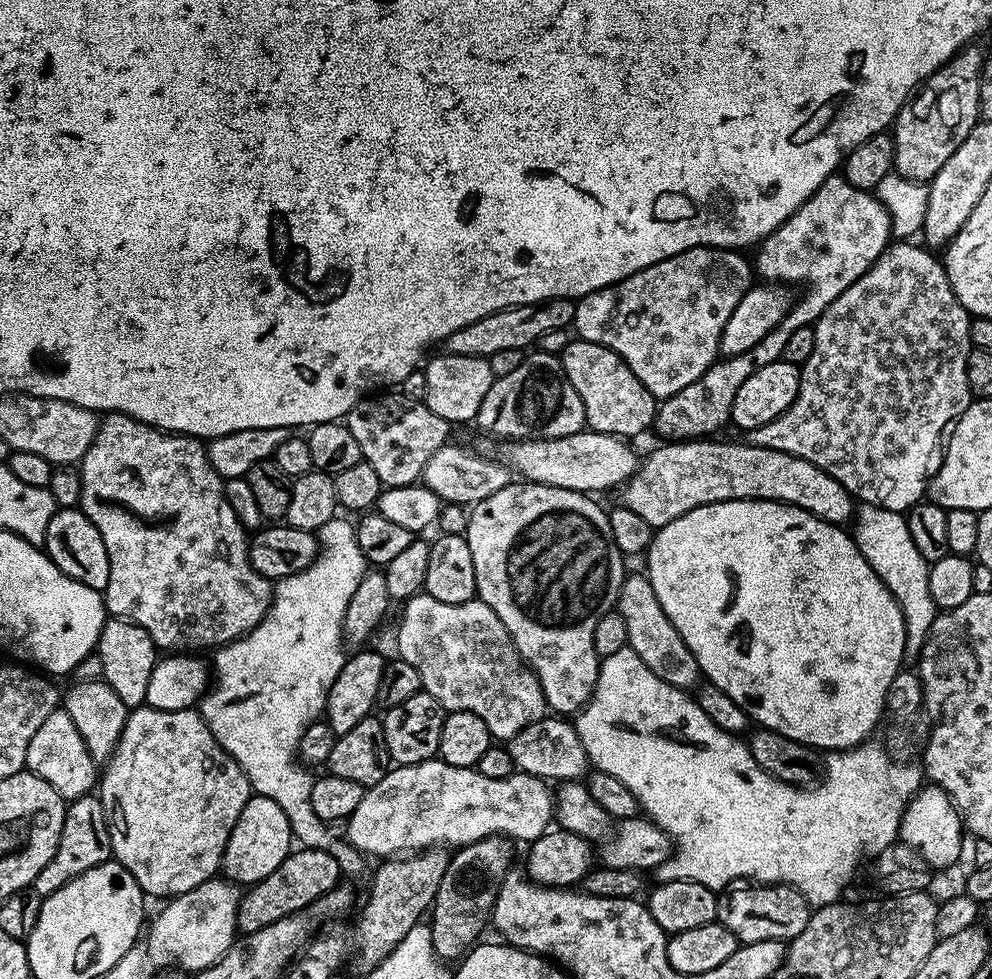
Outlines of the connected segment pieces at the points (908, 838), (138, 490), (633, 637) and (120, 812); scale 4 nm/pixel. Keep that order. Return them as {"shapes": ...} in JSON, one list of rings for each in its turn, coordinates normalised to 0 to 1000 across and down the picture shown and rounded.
{"shapes":[[[[946,803],[928,804],[915,818],[911,834],[907,837],[906,861],[911,861],[912,867],[920,866],[915,868],[922,871],[940,889],[956,887],[967,876],[968,869],[972,866],[972,854],[974,855],[974,847],[968,829],[960,821],[959,815]]],[[[111,421],[101,429],[101,438],[97,441],[95,451],[91,451],[91,460],[87,460],[87,464],[81,470],[79,479],[82,488],[79,518],[87,525],[87,529],[91,529],[91,533],[95,533],[95,537],[103,545],[103,555],[107,557],[107,570],[111,574],[111,590],[103,606],[105,620],[110,630],[132,633],[133,636],[143,639],[143,644],[151,648],[158,663],[169,668],[194,668],[202,664],[198,662],[217,664],[233,658],[235,654],[241,654],[244,650],[249,650],[254,642],[264,636],[274,617],[275,593],[260,586],[260,582],[256,582],[256,578],[251,574],[251,544],[244,537],[244,533],[240,533],[240,525],[236,525],[232,513],[228,513],[227,487],[220,485],[216,480],[216,476],[210,471],[209,457],[199,446],[162,441],[160,437],[145,433],[133,425],[122,421]]],[[[630,587],[629,598],[625,604],[623,624],[627,627],[627,635],[631,635],[631,652],[633,661],[671,697],[680,703],[698,705],[707,698],[708,687],[700,668],[688,656],[688,648],[679,644],[675,631],[671,631],[671,623],[667,623],[667,615],[663,615],[663,607],[659,607],[659,599],[655,599],[652,587]]],[[[148,721],[132,724],[115,770],[99,793],[99,812],[107,827],[113,873],[139,901],[150,916],[182,915],[196,905],[215,898],[226,882],[232,848],[248,823],[255,807],[236,774],[216,754],[201,726],[155,725]]]]}

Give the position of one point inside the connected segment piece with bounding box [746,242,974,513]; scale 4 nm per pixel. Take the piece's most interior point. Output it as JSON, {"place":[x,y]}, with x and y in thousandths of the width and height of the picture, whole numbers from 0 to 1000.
{"place":[894,384]}

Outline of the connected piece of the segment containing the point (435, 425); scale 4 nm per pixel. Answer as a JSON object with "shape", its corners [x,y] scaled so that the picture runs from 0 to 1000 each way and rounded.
{"shape":[[[383,398],[378,402],[368,404],[366,409],[359,410],[359,414],[351,420],[349,432],[353,443],[357,443],[361,456],[365,460],[366,473],[377,476],[387,498],[400,498],[420,493],[426,487],[429,472],[433,472],[438,460],[442,460],[454,449],[452,432],[446,427],[442,427],[442,423],[438,423],[438,419],[430,417],[426,409],[413,407],[405,398]]]}

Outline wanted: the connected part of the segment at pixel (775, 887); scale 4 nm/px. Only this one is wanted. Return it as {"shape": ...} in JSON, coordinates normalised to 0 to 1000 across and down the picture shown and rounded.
{"shape":[[[750,901],[729,908],[722,916],[722,940],[732,946],[732,950],[736,950],[746,964],[798,960],[813,950],[813,942],[819,934],[815,918],[795,903]]]}

